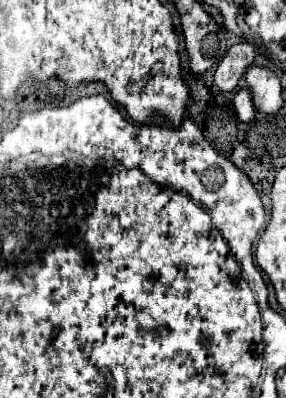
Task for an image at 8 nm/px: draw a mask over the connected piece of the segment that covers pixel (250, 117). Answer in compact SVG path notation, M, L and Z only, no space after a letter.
M242 88L235 94L233 109L237 112L237 118L241 118L243 122L252 122L255 119L256 109L248 89Z

